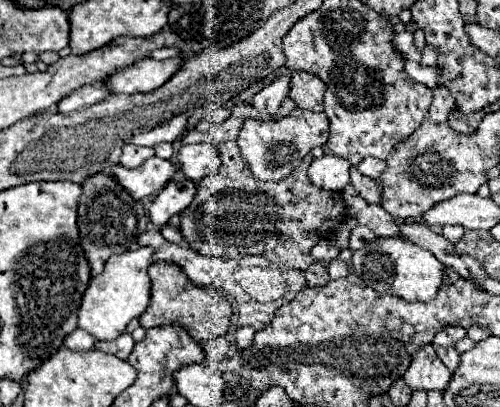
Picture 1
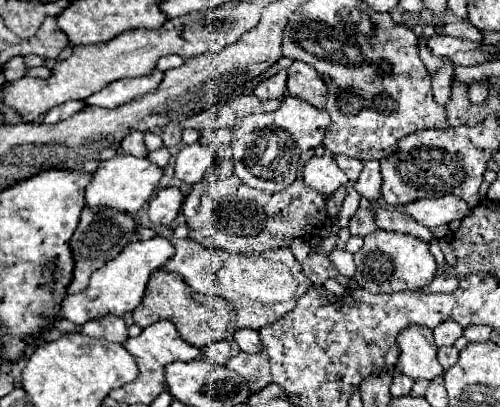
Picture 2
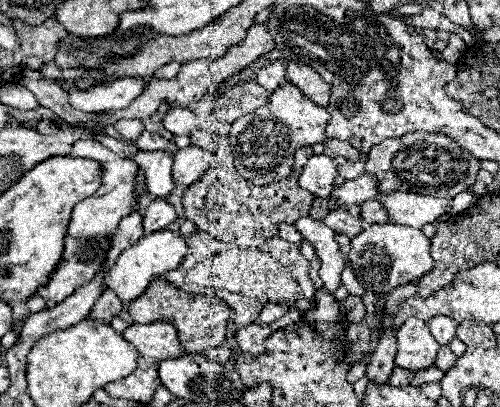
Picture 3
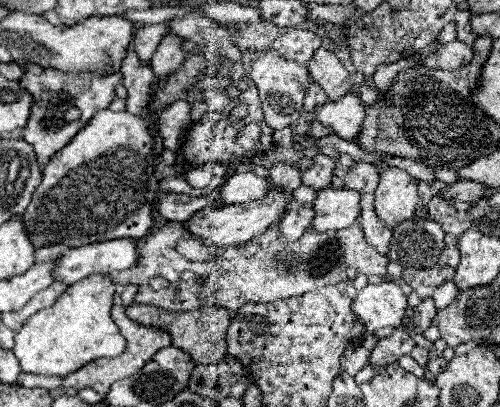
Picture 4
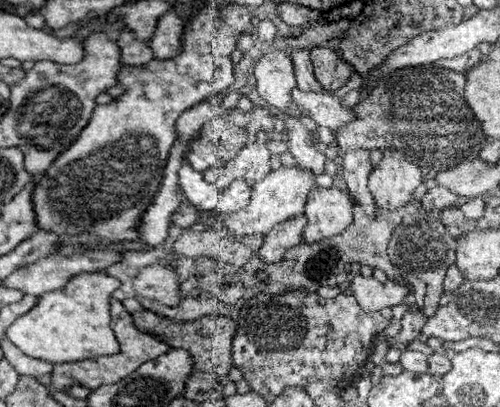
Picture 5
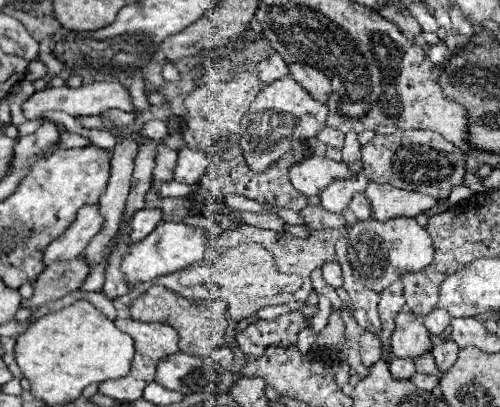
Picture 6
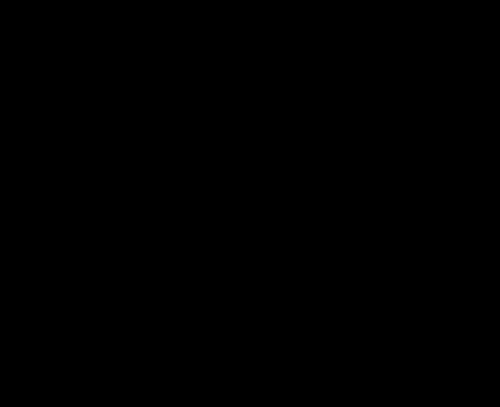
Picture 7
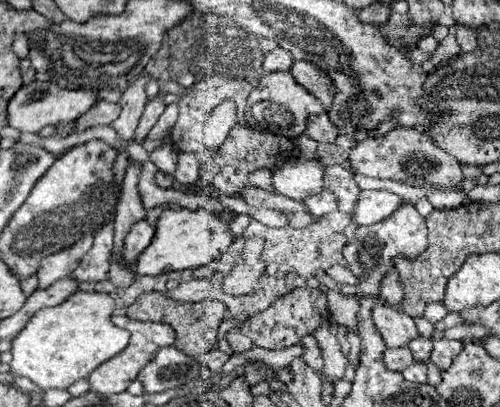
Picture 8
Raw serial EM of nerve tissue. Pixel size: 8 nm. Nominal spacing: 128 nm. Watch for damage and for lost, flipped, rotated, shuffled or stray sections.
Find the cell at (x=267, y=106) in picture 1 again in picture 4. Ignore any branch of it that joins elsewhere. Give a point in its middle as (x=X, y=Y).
(x=300, y=45)

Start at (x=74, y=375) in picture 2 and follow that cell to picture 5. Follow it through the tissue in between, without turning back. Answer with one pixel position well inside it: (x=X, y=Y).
(x=71, y=324)

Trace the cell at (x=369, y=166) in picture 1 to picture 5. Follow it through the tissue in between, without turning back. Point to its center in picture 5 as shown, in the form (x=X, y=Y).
(x=283, y=238)

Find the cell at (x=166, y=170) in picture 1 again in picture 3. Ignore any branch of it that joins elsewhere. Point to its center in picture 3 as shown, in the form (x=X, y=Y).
(x=97, y=218)

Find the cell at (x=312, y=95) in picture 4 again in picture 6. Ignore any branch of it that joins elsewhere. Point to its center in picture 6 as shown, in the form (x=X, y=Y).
(x=329, y=136)

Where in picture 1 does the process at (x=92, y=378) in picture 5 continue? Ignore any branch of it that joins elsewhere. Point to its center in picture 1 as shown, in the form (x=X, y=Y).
(x=164, y=350)

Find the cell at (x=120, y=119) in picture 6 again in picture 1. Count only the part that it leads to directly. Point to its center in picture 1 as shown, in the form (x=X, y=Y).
(x=132, y=156)

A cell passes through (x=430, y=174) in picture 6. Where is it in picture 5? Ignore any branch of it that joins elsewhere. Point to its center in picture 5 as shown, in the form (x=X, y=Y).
(x=324, y=110)

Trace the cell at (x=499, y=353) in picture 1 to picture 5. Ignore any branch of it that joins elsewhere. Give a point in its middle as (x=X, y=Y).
(x=479, y=381)

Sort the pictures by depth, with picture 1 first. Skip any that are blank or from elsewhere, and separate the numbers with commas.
1, 2, 3, 6, 8, 4, 5

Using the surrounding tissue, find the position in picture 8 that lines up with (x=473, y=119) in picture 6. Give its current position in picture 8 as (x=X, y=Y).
(x=481, y=121)

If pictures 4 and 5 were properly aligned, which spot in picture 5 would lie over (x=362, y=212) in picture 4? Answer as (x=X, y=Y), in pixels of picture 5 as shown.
(x=364, y=213)

